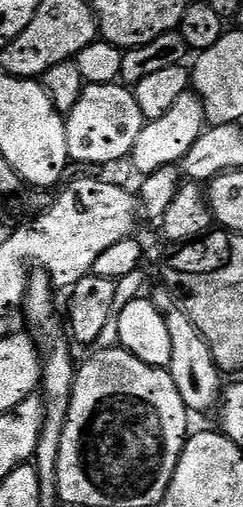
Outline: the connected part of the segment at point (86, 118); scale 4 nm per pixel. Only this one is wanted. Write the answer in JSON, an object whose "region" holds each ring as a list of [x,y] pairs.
{"region":[[[123,83],[85,84],[84,93],[78,98],[74,110],[66,113],[66,146],[68,159],[80,164],[112,164],[115,160],[131,157],[134,142],[138,142],[138,134],[142,134],[146,121],[142,110],[138,110],[136,93]]]}

